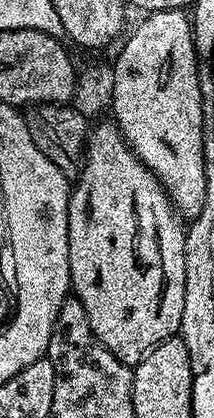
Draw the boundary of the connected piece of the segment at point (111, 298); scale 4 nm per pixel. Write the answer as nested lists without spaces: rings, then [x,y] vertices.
[[[116,123],[92,125],[85,154],[69,194],[69,282],[72,295],[87,310],[95,338],[119,362],[135,366],[152,348],[181,331],[185,297],[186,225],[153,172],[129,149]]]

